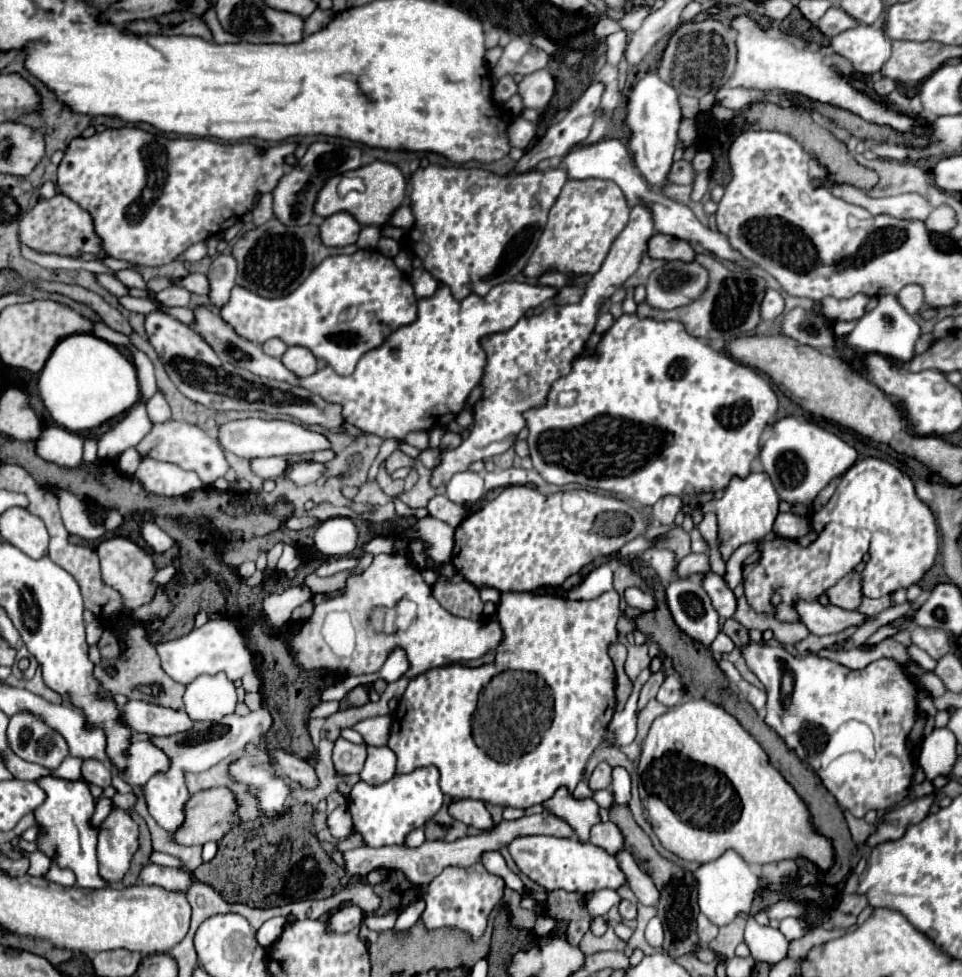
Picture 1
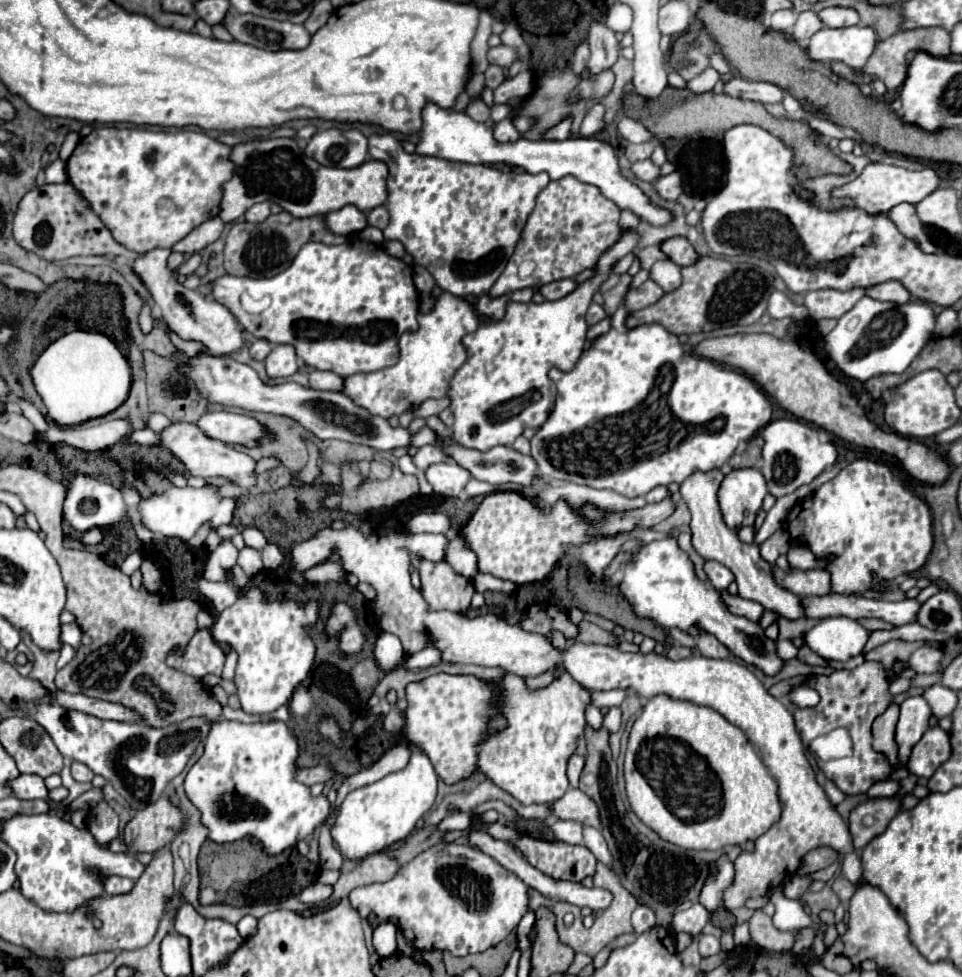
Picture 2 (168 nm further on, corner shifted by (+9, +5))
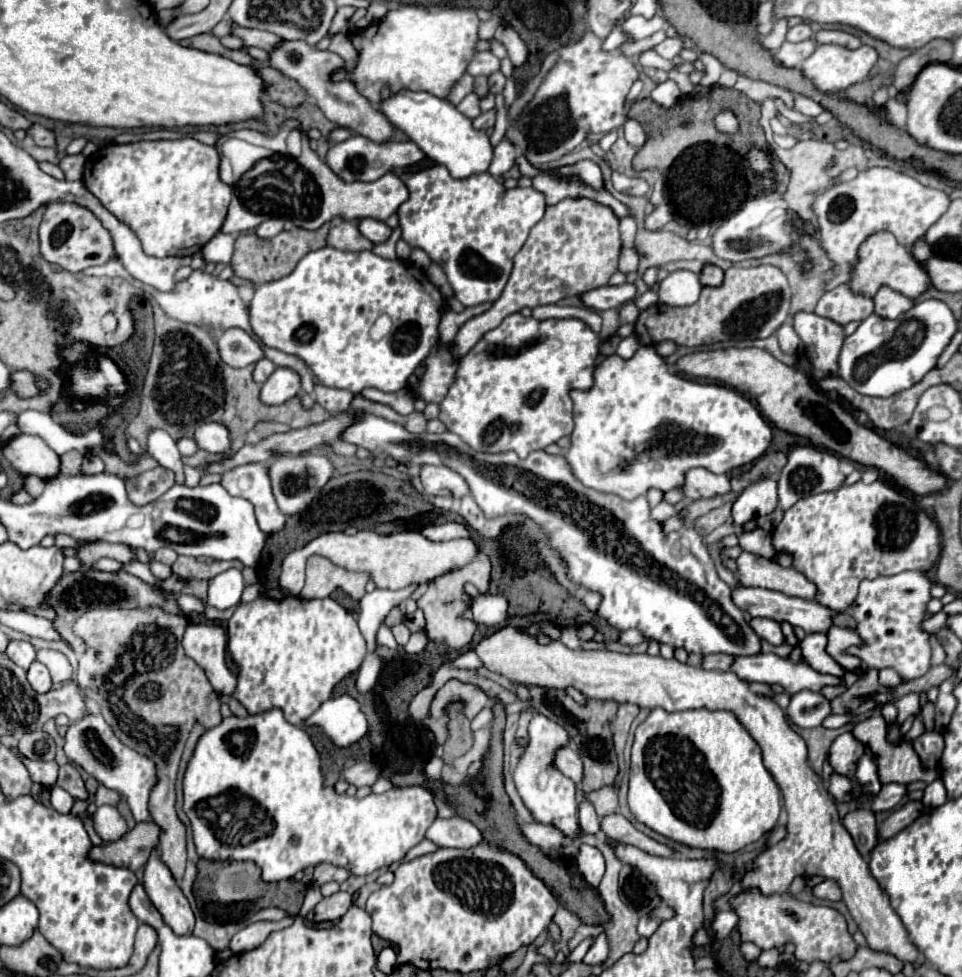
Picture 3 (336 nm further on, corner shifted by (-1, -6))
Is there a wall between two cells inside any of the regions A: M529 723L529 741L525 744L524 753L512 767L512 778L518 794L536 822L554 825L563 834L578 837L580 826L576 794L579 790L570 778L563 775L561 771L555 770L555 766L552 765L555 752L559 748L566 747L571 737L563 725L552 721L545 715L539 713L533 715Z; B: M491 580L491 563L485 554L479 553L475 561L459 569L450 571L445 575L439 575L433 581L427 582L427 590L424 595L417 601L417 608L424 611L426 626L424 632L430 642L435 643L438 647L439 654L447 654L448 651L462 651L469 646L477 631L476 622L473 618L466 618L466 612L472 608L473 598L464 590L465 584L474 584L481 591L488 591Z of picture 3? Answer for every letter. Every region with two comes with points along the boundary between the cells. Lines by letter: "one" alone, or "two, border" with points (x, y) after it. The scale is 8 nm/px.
A: one
B: one

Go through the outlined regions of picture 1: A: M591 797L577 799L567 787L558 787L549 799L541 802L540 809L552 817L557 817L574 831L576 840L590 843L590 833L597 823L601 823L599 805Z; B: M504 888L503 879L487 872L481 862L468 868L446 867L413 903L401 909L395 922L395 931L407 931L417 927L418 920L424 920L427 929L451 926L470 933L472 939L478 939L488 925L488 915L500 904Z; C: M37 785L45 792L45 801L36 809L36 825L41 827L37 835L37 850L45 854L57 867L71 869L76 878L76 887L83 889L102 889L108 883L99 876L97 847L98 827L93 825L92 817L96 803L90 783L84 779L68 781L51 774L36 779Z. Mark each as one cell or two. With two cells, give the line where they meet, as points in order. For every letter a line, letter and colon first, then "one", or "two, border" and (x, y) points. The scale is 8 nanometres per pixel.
A: one
B: two, border (422, 893), (425, 906), (420, 919)
C: one

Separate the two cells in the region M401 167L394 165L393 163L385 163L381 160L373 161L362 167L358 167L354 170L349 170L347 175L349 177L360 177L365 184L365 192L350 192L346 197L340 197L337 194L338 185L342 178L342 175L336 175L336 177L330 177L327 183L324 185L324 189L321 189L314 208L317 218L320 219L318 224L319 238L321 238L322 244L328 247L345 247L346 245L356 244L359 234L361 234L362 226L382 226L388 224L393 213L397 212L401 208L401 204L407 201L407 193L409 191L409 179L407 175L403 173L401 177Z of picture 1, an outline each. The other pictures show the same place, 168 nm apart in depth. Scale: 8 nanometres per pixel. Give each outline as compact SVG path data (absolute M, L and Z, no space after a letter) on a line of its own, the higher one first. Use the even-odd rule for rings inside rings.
M381 160L373 161L362 167L358 167L354 170L349 170L347 175L349 177L360 177L365 184L365 192L350 192L346 197L340 197L337 194L338 185L342 178L342 175L336 175L336 177L330 177L327 183L324 185L324 189L321 189L314 208L317 218L327 218L334 213L346 212L350 213L354 219L362 226L382 226L388 224L393 213L397 212L401 208L401 204L407 201L407 193L409 191L409 179L407 175L403 173L401 177L401 167L394 165L393 163L385 163Z
M339 212L322 218L318 224L319 238L328 247L356 244L362 225L350 213Z

